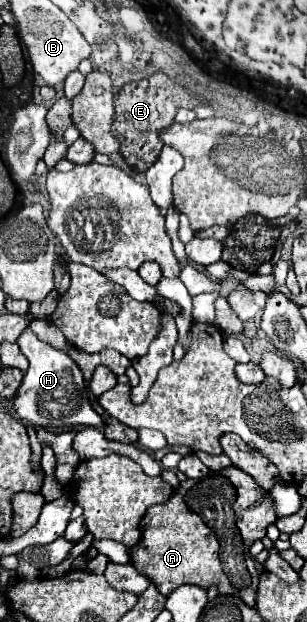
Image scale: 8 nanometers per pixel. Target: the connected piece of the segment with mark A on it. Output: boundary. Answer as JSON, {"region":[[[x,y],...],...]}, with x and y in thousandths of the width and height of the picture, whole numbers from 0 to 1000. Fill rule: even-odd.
{"region":[[[746,749],[713,759],[687,759],[648,772],[603,772],[570,788],[564,797],[511,814],[479,817],[472,830],[459,833],[459,868],[453,875],[420,881],[427,907],[479,923],[498,939],[524,949],[524,955],[550,958],[570,945],[596,939],[635,939],[655,945],[681,945],[713,939],[720,955],[765,955],[792,961],[798,971],[831,974],[831,949],[844,936],[844,916],[831,913],[831,900],[811,891],[818,875],[837,865],[857,865],[870,846],[902,836],[902,823],[889,804],[870,791],[792,756]]]}

